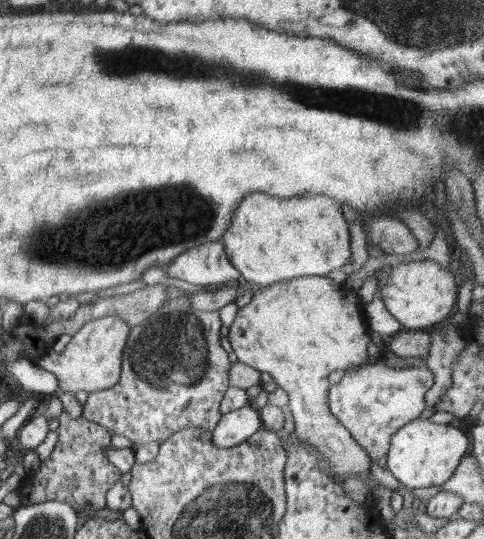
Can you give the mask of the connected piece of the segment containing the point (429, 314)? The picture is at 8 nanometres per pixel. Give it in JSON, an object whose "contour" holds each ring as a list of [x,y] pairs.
{"contour":[[[435,260],[400,263],[391,266],[386,285],[378,279],[378,294],[382,295],[385,307],[403,326],[411,330],[433,327],[449,317],[458,298],[459,286],[448,268],[441,267]]]}

